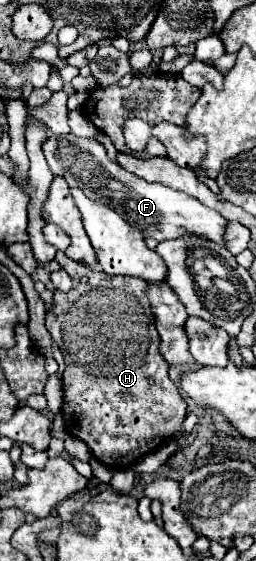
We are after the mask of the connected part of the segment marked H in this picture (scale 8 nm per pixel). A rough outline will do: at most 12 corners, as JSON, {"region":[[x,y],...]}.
{"region":[[134,276],[76,284],[46,328],[66,432],[114,472],[182,430],[186,402]]}

